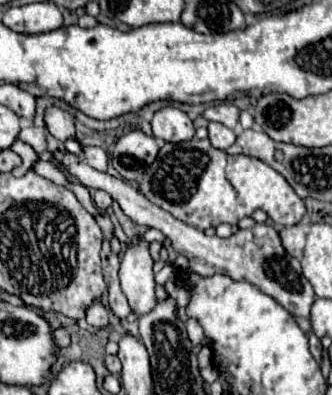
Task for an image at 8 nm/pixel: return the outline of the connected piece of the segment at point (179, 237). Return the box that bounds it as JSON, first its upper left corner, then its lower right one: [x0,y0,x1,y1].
[54,150,316,318]

